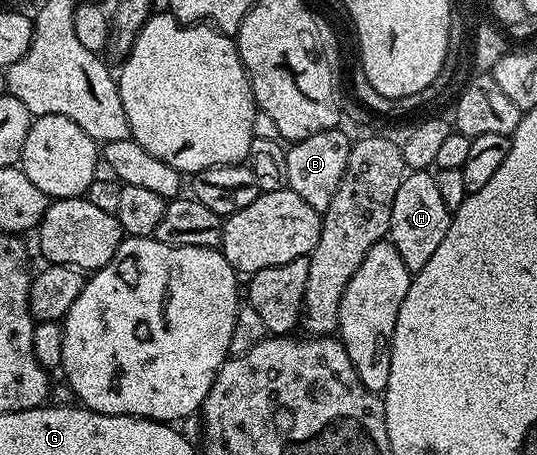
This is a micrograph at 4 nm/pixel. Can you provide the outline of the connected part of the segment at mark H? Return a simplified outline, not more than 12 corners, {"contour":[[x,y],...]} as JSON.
{"contour":[[410,171],[387,239],[411,274],[447,238],[451,209],[436,175]]}

